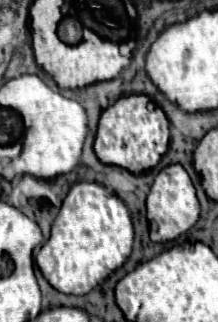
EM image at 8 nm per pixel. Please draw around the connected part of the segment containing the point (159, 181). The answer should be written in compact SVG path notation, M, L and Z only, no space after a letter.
M168 165L156 175L156 179L150 187L150 193L146 197L146 209L148 209L146 217L156 229L154 237L150 237L152 243L172 241L172 239L180 237L182 233L186 233L198 221L200 205L196 199L196 189L182 165Z

